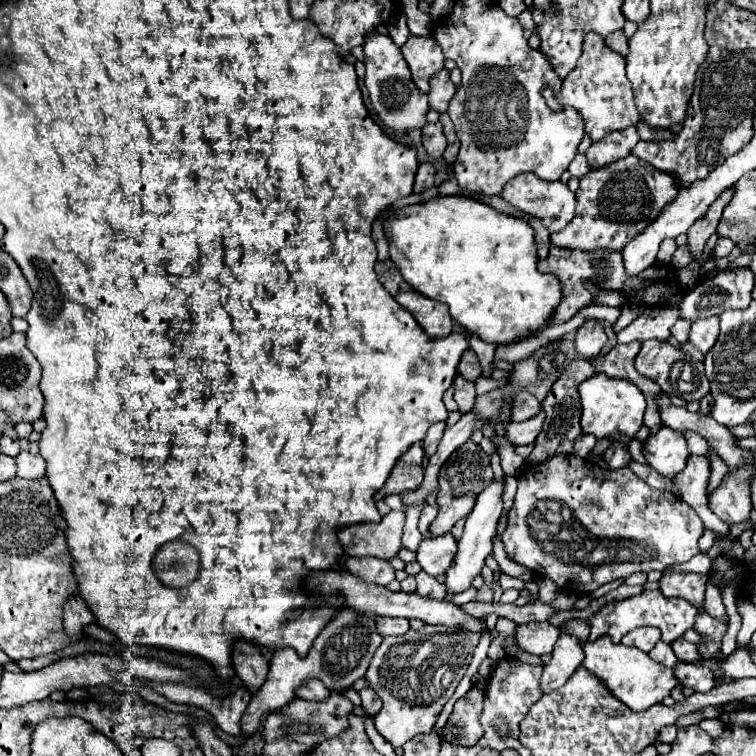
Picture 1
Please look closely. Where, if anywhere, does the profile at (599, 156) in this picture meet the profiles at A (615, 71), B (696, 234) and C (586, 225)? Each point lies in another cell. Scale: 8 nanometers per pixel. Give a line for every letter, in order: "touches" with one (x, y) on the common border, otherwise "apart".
A: touches (614, 131)
B: apart
C: touches (611, 162)

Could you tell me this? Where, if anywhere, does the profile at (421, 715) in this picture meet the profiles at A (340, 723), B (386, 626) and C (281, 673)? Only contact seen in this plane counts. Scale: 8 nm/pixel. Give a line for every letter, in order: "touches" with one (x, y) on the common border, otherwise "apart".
A: apart
B: touches (397, 635)
C: touches (372, 656)

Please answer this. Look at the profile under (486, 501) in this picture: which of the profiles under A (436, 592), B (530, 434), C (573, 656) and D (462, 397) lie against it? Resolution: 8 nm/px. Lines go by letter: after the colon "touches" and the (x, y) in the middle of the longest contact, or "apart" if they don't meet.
A: touches (447, 589)
B: apart
C: apart
D: apart

